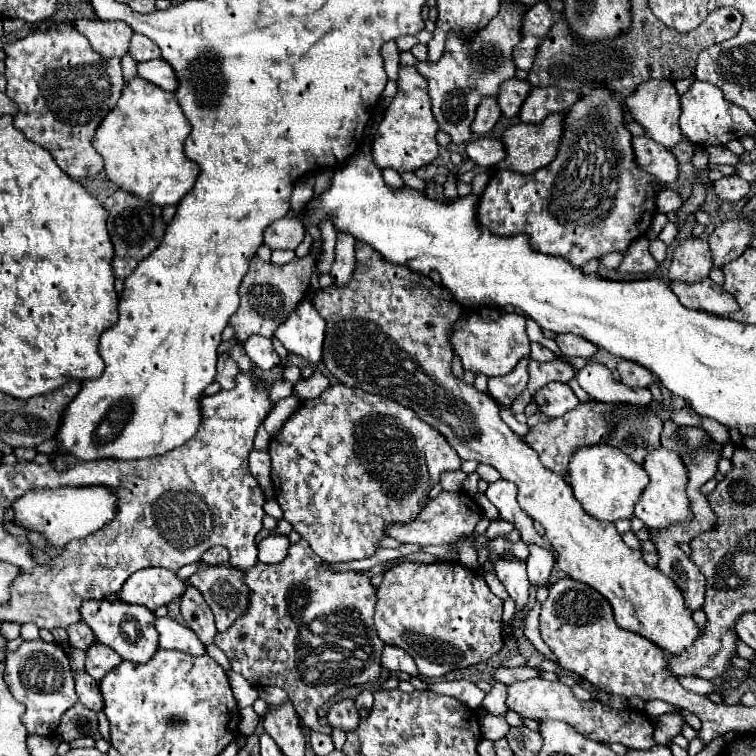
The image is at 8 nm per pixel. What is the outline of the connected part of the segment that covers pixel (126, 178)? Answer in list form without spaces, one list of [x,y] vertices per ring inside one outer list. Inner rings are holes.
[[[134,76],[124,86],[118,104],[98,126],[94,146],[104,156],[104,170],[114,184],[158,206],[168,206],[178,204],[194,186],[196,174],[200,174],[200,166],[184,154],[186,136],[176,94]]]

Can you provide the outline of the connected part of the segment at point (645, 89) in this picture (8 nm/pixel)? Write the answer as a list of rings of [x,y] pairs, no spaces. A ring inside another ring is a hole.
[[[644,82],[644,86],[640,86],[640,90],[636,90],[636,94],[632,94],[624,100],[624,106],[630,112],[630,116],[646,130],[648,138],[660,142],[668,150],[682,142],[684,136],[682,136],[682,130],[678,126],[680,96],[676,94],[672,82]]]

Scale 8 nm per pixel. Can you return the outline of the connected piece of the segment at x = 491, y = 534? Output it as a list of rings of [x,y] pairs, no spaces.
[[[498,518],[498,520],[490,522],[490,526],[488,526],[488,530],[486,530],[486,536],[488,536],[488,538],[500,538],[500,536],[504,538],[504,536],[508,536],[512,530],[514,530],[514,526],[512,526],[510,522]]]

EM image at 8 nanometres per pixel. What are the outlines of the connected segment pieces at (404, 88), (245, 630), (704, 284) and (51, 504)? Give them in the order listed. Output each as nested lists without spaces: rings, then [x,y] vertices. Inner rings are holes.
[[[400,66],[398,72],[398,92],[388,106],[384,120],[378,126],[374,144],[372,144],[372,156],[374,162],[380,168],[394,168],[398,174],[402,172],[414,172],[422,166],[428,166],[440,150],[440,144],[436,140],[438,122],[432,114],[432,102],[426,94],[426,82],[416,72],[414,66]]]
[[[302,540],[292,544],[288,556],[278,564],[256,564],[246,572],[250,588],[250,608],[226,632],[214,636],[214,644],[224,650],[234,672],[242,674],[252,686],[280,686],[294,704],[302,724],[318,730],[316,710],[338,690],[350,684],[364,684],[380,676],[380,654],[384,644],[376,636],[372,614],[376,588],[360,572],[332,572],[316,558],[314,550]]]
[[[704,278],[700,282],[674,282],[670,280],[672,292],[678,296],[680,304],[694,310],[706,310],[718,316],[728,316],[738,310],[738,302],[722,286]]]
[[[82,486],[82,488],[40,488],[28,490],[12,502],[14,524],[42,534],[56,550],[64,550],[70,540],[86,538],[110,524],[118,516],[118,498],[108,486]]]

